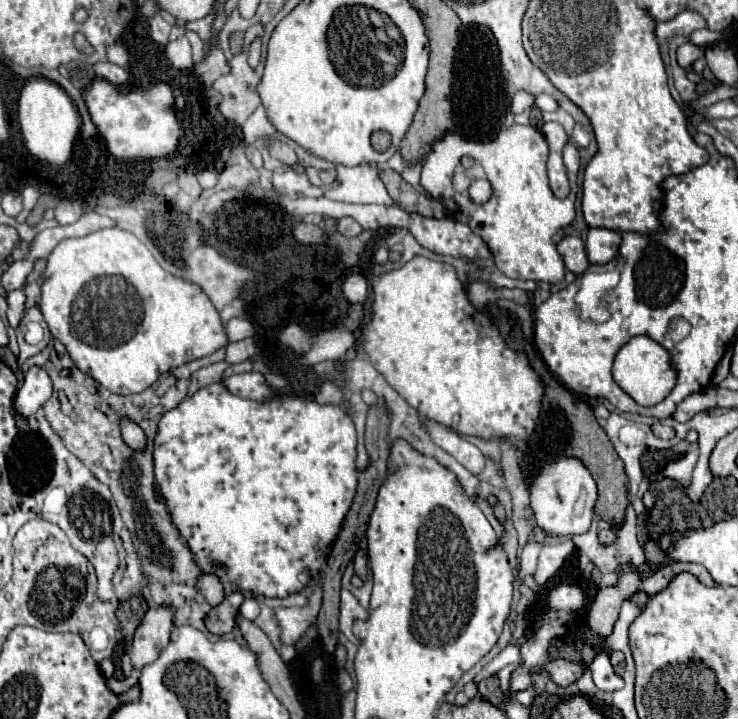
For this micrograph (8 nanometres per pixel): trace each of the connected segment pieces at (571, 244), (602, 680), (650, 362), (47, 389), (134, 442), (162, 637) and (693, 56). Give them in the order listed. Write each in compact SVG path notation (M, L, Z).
M565 236L559 246L557 246L563 262L565 262L565 268L571 270L573 274L583 274L587 268L589 268L589 258L587 258L587 252L585 252L585 244L579 236Z
M597 654L595 660L589 664L589 670L593 674L593 682L599 690L619 690L623 688L623 678L613 672L613 666L609 662L607 654Z
M635 336L617 352L615 364L613 364L613 380L637 404L641 404L641 406L655 406L661 400L665 400L665 396L669 396L669 392L675 388L675 384L677 384L677 370L675 370L675 364L671 360L667 348L663 348L661 344L657 344L649 336Z
M31 366L25 372L25 384L15 396L15 410L25 418L35 416L37 410L51 398L51 380L41 366Z
M123 420L121 422L121 434L123 434L125 444L131 446L133 450L141 450L145 446L145 434L137 424L133 424L129 420Z
M169 604L151 606L145 612L139 628L135 630L133 644L129 648L135 676L139 676L139 670L145 664L155 662L159 652L169 644L171 628L173 628L173 608L169 608Z
M685 42L685 44L679 46L679 50L677 50L677 62L679 62L679 66L685 68L685 70L691 70L693 62L699 60L699 58L703 58L703 56L705 56L705 50L703 50L703 48L697 48L697 46L691 44L691 42Z

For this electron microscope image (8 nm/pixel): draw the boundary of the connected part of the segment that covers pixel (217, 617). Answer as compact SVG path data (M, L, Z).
M235 592L231 596L227 596L221 604L213 606L211 612L205 616L207 630L217 636L229 634L237 624L237 614L239 614L241 602L243 602L243 594Z

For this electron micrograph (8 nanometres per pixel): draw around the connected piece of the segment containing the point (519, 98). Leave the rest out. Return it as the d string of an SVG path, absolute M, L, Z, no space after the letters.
M517 92L511 100L511 112L517 114L517 112L523 112L527 108L531 108L535 104L535 96L529 94L529 92Z

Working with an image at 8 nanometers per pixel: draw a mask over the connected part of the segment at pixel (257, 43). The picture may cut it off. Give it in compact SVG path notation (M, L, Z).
M261 38L255 39L254 42L250 45L248 63L253 69L255 69L259 64L261 56L261 46Z

